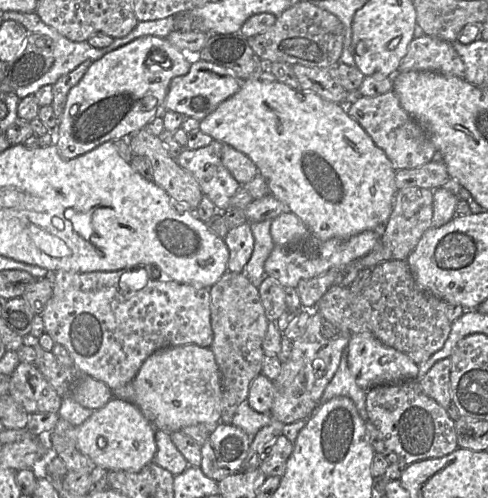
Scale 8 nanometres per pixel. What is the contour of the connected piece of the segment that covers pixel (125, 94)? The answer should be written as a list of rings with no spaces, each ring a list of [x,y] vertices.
[[[142,36],[108,52],[94,61],[81,80],[68,93],[66,104],[56,128],[50,129],[52,144],[56,145],[63,159],[72,159],[93,150],[104,142],[128,138],[155,116],[163,116],[163,103],[170,82],[177,76],[186,75],[192,63],[189,56],[171,44],[166,38]]]

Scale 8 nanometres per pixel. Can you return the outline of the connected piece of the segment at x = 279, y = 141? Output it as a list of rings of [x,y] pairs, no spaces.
[[[247,80],[242,81],[234,95],[200,121],[199,129],[214,140],[247,155],[266,180],[270,194],[281,201],[287,211],[295,214],[318,242],[379,230],[391,215],[398,191],[395,186],[396,170],[385,152],[375,145],[341,104],[277,81]]]

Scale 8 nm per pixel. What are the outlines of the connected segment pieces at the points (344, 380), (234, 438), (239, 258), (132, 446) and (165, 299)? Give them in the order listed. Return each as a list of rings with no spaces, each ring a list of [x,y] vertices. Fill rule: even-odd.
[[[346,348],[342,353],[337,371],[323,392],[318,407],[337,396],[350,398],[355,404],[362,420],[365,423],[369,422],[365,406],[366,391],[356,384],[355,379],[349,370]]]
[[[219,423],[201,447],[200,469],[205,476],[217,482],[242,472],[250,444],[251,437],[243,430]]]
[[[246,222],[236,228],[230,229],[223,239],[229,250],[227,271],[242,273],[254,248],[254,236],[250,223]]]
[[[113,398],[104,407],[76,428],[77,447],[87,456],[94,467],[108,471],[137,472],[153,461],[156,453],[156,429],[145,418],[136,405]]]
[[[143,267],[126,268],[110,272],[96,271],[86,273],[48,270],[46,276],[41,279],[48,279],[53,289],[52,297],[47,302],[43,312],[41,313],[46,334],[52,338],[55,344],[60,344],[68,350],[73,359],[74,366],[80,373],[103,382],[111,390],[132,382],[143,362],[151,354],[160,349],[186,344],[195,344],[203,348],[208,348],[212,344],[213,331],[210,318],[210,292],[206,287],[178,283],[165,278],[163,280],[151,280]]]

